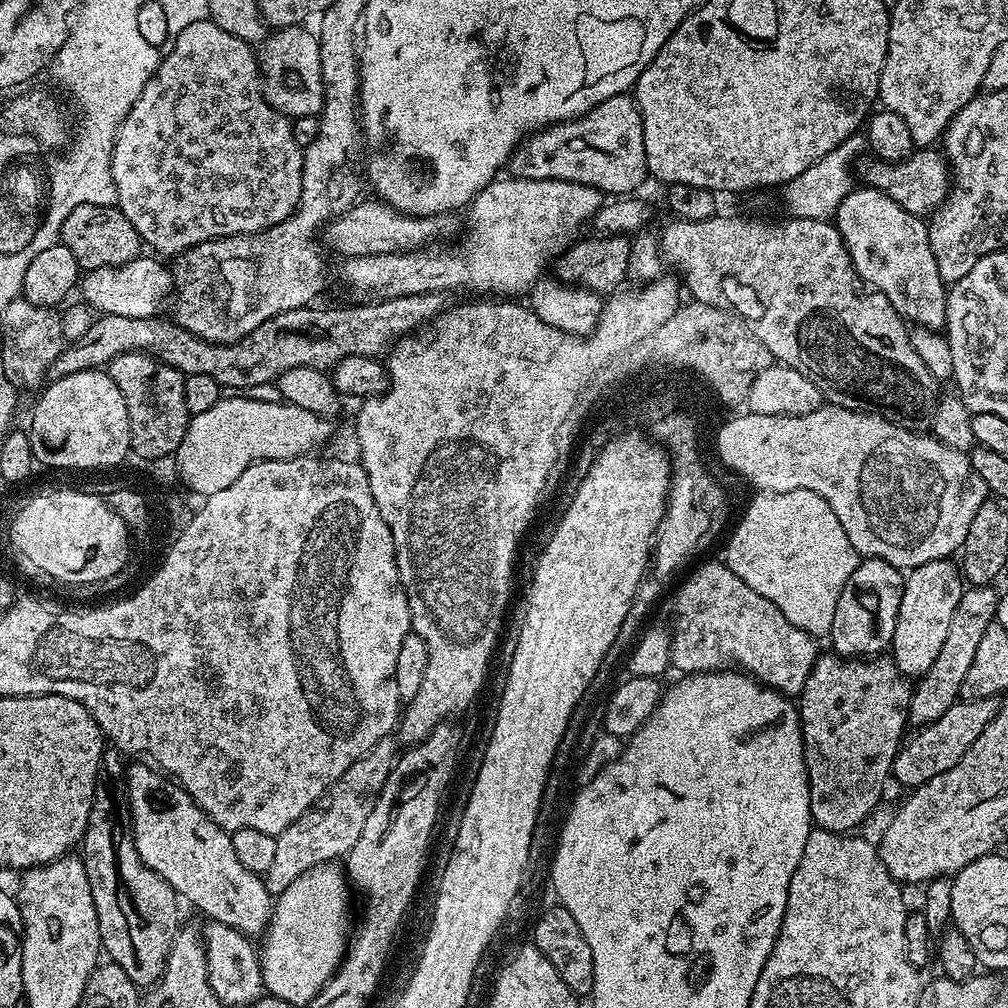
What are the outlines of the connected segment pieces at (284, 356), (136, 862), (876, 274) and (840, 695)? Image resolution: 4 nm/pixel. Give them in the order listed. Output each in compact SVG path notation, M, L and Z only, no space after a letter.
M422 293L420 296L390 296L380 298L377 304L354 304L350 308L316 308L317 306L305 306L298 310L286 310L250 330L241 340L233 344L211 344L194 334L190 334L173 319L160 320L159 315L146 318L122 318L121 316L105 316L93 319L90 330L82 334L80 340L65 343L63 350L54 358L50 369L52 380L62 378L66 374L74 374L78 370L90 370L91 368L103 369L114 358L131 352L145 352L158 362L170 366L174 370L183 372L185 377L194 374L206 374L214 378L220 384L221 389L246 390L242 388L256 388L259 384L271 385L277 376L281 376L286 370L292 370L294 366L310 366L321 370L335 368L342 358L351 356L383 357L395 345L396 341L415 333L421 326L427 325L445 311L445 297L441 293Z
M97 783L94 790L94 802L90 810L88 828L84 831L82 841L82 859L86 866L86 874L90 878L90 890L94 894L94 910L98 914L98 930L100 942L107 959L117 964L136 984L137 989L147 990L160 981L176 933L182 927L180 908L176 891L171 888L138 854L138 846L134 844L132 833L132 809L128 807L128 785Z
M856 186L849 196L842 198L834 223L842 234L857 274L869 288L881 292L905 321L922 328L940 330L945 327L948 319L948 288L942 274L938 272L938 262L934 262L934 254L930 250L928 225L921 217L902 210L902 206L894 202L894 198L882 194L877 188Z
M835 654L817 655L816 665L810 670L810 678L806 678L804 689L801 690L798 697L798 711L800 714L800 732L804 736L804 765L808 771L808 789L810 790L810 810L815 827L825 828L827 832L833 834L848 834L860 823L867 821L875 810L876 803L880 800L880 795L884 792L884 783L889 783L892 775L892 763L896 753L900 751L900 745L905 739L908 723L908 707L912 697L913 685L909 677L903 676L898 670L895 660L891 658L845 658Z

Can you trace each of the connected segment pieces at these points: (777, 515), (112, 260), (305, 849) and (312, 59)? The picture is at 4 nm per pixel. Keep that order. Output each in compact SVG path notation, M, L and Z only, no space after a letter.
M814 490L757 491L755 495L724 548L722 562L734 570L750 590L758 590L762 598L770 598L798 630L806 630L817 638L827 637L832 631L834 610L838 610L838 594L842 594L842 586L846 586L850 574L854 574L858 553L850 546L850 538L846 538L846 530L842 530L838 514L830 510L830 502L814 494Z
M74 206L74 210L70 210L70 214L66 214L62 222L59 243L64 244L70 250L70 254L74 254L74 258L84 270L117 268L142 252L140 235L136 233L134 226L130 226L126 214L122 214L116 206Z
M392 736L382 737L363 758L350 766L350 770L346 770L346 774L342 774L339 782L325 792L316 807L280 832L276 837L274 859L268 872L262 876L268 892L279 894L306 870L319 864L339 861L347 857L350 850L354 850L354 842L358 842L362 835L362 826L366 826L366 818L370 818L370 810L374 810L386 786L386 778L396 765L398 751L395 743L397 741Z
M304 26L275 29L258 48L264 96L271 108L289 118L319 117L324 105L320 41L315 31L307 32L306 29Z

